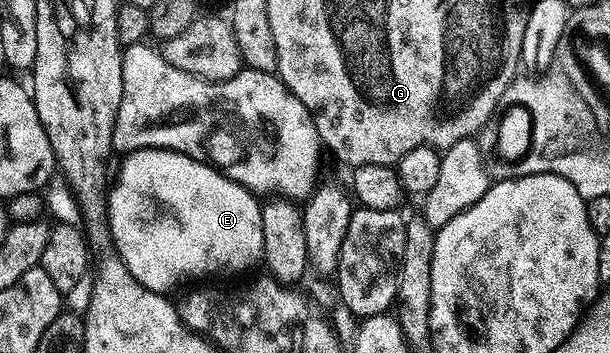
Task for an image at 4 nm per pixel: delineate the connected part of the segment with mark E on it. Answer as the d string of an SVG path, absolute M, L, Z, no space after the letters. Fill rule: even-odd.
M145 147L139 151L131 151L125 156L122 168L118 171L118 180L113 180L108 191L108 222L110 224L110 237L113 250L126 263L128 273L140 281L150 291L170 293L170 290L181 281L182 278L198 279L201 275L214 275L217 271L246 271L254 262L262 259L264 249L264 233L261 232L262 207L257 203L255 192L242 187L236 181L226 178L216 167L201 159L193 159L179 151L167 151L165 147Z

